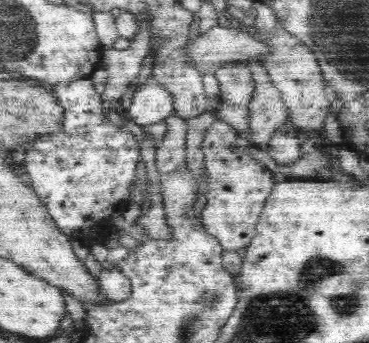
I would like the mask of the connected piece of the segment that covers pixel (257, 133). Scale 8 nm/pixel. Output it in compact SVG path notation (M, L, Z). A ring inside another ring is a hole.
M245 58L251 76L254 80L253 94L248 104L247 135L250 144L257 146L267 142L277 128L287 122L285 105L281 95L269 83L267 73L263 71L259 60Z

